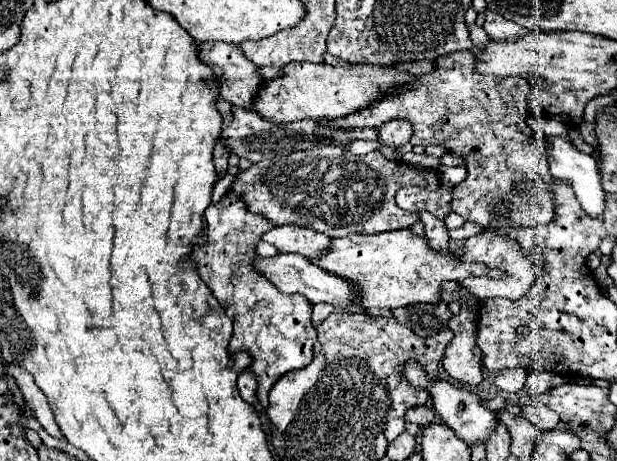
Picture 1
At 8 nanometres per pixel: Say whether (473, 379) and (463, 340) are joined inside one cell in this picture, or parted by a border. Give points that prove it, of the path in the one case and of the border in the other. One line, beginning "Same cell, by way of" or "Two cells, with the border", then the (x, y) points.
Same cell, by way of (469, 370)

